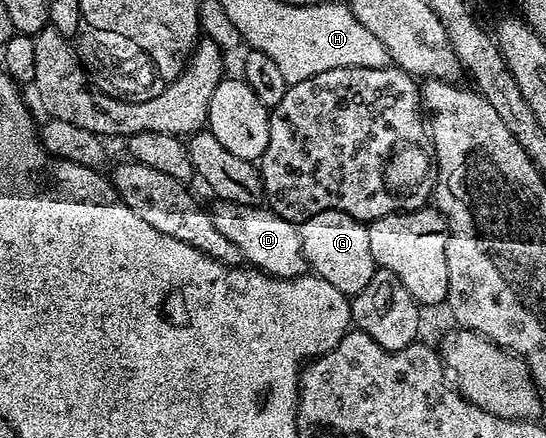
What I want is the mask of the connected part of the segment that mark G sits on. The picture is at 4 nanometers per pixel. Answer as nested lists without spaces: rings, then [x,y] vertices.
[[[324,211],[318,215],[313,215],[300,224],[300,234],[302,239],[302,253],[308,263],[308,270],[312,274],[323,277],[323,281],[335,285],[339,293],[350,297],[357,295],[363,289],[367,289],[367,281],[371,281],[373,274],[379,269],[375,257],[371,257],[371,240],[367,237],[368,226],[360,219],[353,219],[342,211]]]

